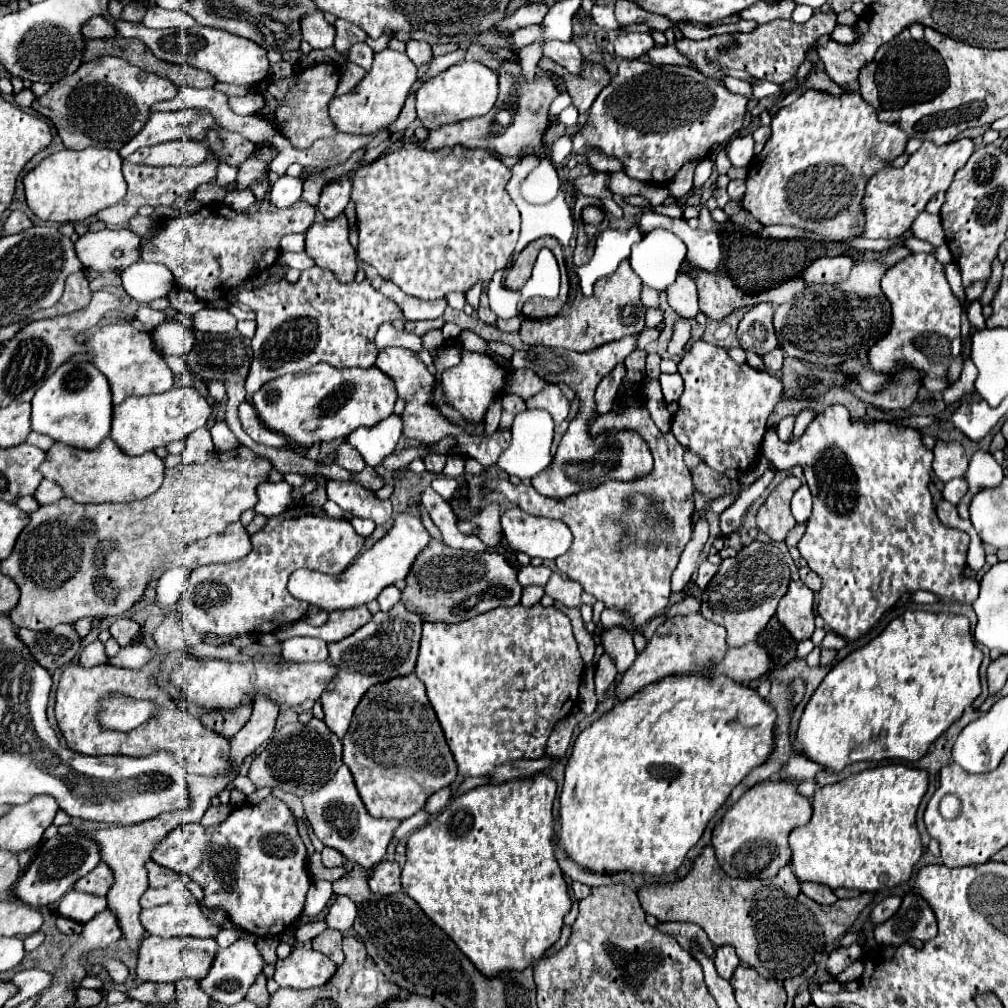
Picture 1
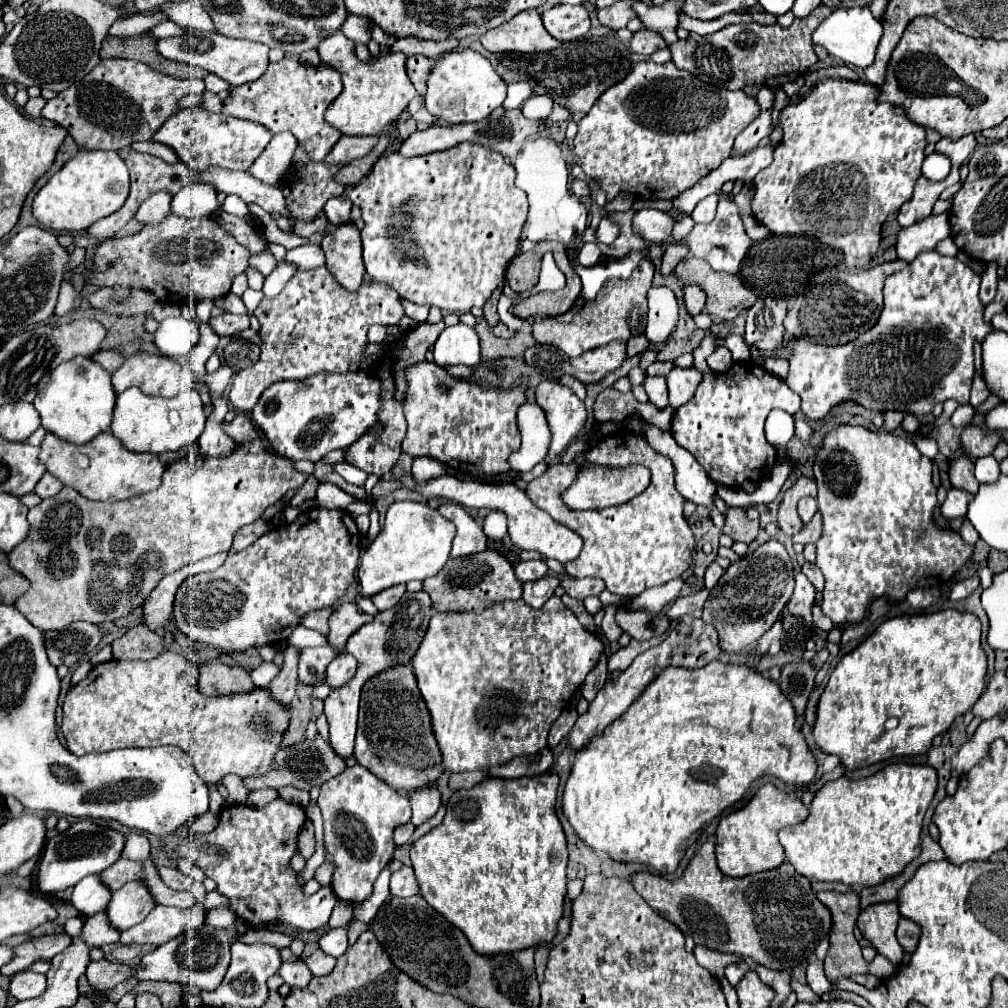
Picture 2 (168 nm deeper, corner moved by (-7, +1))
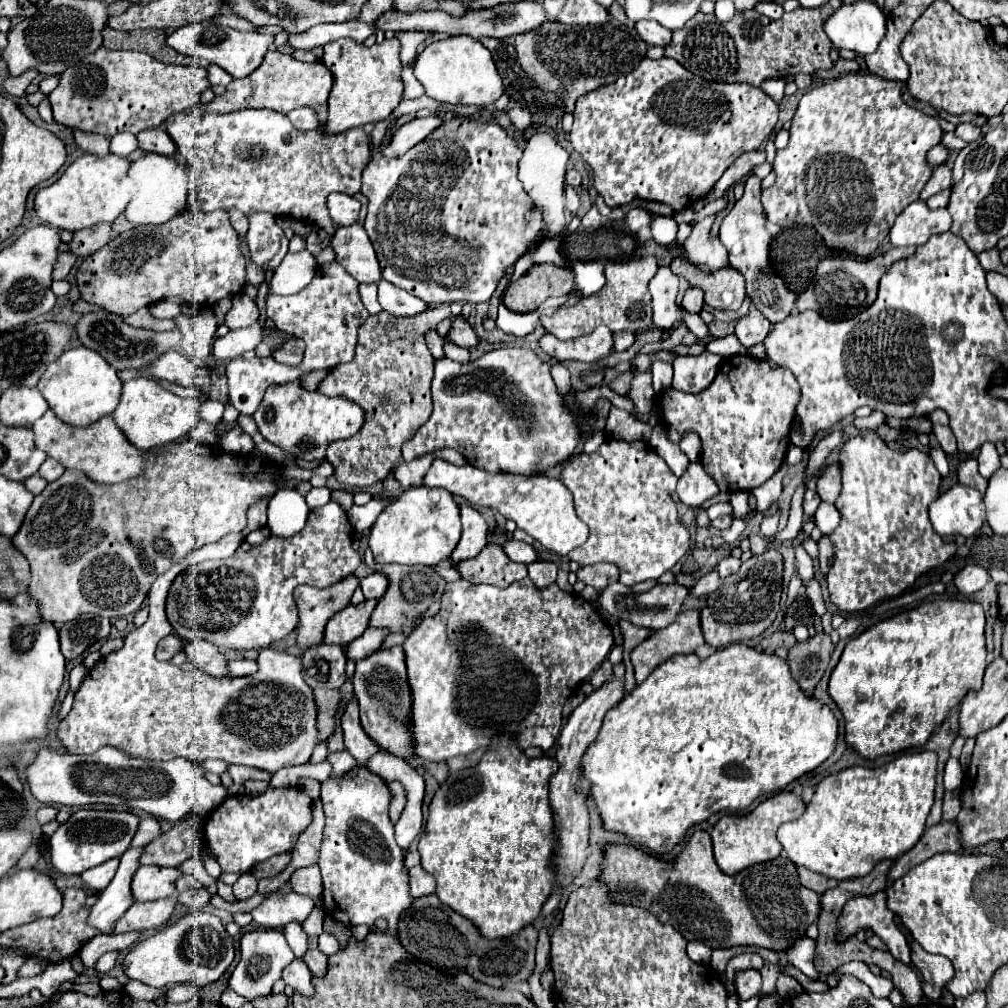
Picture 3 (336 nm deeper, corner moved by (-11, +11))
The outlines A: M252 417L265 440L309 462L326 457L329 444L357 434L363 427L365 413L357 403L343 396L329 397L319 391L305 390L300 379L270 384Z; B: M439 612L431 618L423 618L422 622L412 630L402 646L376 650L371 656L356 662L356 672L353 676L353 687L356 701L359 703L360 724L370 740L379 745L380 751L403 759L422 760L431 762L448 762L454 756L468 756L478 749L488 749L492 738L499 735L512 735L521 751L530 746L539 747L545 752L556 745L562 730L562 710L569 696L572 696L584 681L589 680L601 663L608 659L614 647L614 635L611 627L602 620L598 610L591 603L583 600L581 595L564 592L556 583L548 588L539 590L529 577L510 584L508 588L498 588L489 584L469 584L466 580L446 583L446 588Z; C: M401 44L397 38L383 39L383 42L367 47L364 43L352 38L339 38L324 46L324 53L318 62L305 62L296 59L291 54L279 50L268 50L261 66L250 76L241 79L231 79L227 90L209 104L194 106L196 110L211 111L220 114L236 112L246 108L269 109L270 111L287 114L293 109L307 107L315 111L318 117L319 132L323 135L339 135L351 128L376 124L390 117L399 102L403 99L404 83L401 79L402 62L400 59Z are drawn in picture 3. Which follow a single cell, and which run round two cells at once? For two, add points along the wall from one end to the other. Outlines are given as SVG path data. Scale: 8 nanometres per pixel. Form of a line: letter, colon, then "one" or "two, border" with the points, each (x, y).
A: one
B: two, border (402, 646), (407, 682), (411, 692), (410, 729), (414, 739), (414, 752), (418, 759)
C: two, border (319, 61), (327, 68), (333, 79), (327, 97), (325, 128), (328, 134)

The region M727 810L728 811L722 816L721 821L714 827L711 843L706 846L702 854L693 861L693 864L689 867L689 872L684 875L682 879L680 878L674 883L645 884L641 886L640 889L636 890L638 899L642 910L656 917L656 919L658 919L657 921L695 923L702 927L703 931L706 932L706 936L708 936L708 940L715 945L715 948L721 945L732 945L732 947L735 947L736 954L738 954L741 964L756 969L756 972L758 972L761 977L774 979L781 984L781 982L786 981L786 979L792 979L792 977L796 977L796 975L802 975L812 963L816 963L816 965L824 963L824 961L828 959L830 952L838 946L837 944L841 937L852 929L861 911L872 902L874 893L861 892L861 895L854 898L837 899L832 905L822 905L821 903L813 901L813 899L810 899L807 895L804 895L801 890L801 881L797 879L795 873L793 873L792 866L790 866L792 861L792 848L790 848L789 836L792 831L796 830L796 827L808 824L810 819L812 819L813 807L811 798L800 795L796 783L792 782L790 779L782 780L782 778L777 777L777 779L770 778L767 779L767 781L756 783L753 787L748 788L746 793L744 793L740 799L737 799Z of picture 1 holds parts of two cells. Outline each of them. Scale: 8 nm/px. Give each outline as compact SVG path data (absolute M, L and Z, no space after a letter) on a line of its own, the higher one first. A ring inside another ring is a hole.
M779 777L767 779L748 788L727 810L714 827L709 845L714 846L717 862L730 877L759 880L772 879L778 875L782 867L791 864L792 848L789 836L796 827L808 824L813 815L811 798L800 795L795 782Z
M708 845L689 867L689 872L674 883L643 885L636 890L642 910L660 922L681 921L695 923L706 932L715 948L732 945L741 964L756 969L761 977L774 979L781 984L786 979L802 975L812 963L820 965L828 959L841 937L854 925L861 911L869 905L873 892L861 892L861 895L837 899L832 905L822 905L804 895L801 881L793 873L792 866L784 866L776 877L767 880L733 878L722 870L717 862L714 846Z

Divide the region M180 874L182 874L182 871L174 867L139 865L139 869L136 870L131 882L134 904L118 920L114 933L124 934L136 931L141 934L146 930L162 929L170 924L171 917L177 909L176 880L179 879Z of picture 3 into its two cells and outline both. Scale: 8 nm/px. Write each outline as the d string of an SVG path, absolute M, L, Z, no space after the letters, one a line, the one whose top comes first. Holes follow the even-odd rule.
M139 865L132 882L131 893L134 902L154 902L168 896L175 896L176 880L182 871L174 867Z
M175 896L161 898L154 902L134 902L128 912L118 920L114 933L140 932L162 929L170 924L171 917L177 909Z

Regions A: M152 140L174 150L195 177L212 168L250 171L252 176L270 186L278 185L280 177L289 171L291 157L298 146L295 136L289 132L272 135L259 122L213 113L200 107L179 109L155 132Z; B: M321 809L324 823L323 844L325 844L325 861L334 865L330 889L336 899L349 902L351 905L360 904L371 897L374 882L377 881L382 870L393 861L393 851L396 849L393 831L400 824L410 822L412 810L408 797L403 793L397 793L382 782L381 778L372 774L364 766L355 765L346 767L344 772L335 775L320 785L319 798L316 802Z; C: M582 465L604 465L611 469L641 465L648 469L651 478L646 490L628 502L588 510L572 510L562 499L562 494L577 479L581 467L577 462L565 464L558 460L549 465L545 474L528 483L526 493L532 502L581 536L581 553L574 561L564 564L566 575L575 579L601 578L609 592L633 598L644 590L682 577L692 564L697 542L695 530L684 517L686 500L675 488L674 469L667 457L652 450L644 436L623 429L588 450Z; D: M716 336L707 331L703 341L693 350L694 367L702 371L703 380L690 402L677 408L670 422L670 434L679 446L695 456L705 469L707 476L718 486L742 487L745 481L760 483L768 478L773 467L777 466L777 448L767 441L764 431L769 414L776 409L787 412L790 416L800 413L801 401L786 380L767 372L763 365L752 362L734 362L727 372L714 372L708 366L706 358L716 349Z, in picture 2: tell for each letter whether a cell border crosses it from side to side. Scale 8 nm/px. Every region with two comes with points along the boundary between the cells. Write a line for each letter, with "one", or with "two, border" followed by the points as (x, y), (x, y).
A: two, border (272, 135), (266, 148), (250, 165), (250, 170)
B: one
C: one
D: one

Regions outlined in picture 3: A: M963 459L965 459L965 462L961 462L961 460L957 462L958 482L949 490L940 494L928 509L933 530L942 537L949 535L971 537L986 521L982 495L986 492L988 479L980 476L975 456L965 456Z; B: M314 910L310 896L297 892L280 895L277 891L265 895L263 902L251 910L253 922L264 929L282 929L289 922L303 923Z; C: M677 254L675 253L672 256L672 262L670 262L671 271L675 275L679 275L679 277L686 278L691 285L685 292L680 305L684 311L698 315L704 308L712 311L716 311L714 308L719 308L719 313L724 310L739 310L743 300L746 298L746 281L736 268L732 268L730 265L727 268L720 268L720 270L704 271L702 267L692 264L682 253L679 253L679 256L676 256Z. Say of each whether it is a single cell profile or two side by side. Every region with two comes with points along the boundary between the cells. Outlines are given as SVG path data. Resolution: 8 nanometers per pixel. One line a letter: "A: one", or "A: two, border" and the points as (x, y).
A: two, border (957, 482), (974, 487), (982, 494)
B: one
C: two, border (691, 287), (697, 286), (703, 292), (703, 304), (705, 307)

